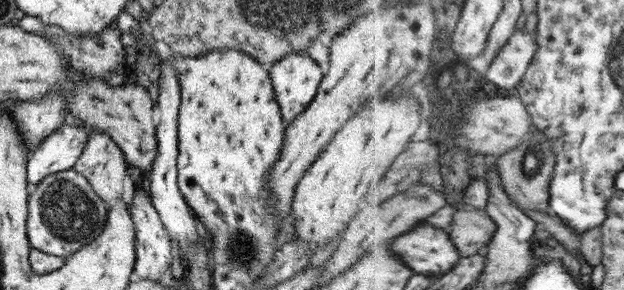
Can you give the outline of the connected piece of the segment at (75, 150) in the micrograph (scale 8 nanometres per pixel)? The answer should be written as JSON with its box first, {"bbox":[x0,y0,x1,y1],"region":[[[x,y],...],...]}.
{"bbox":[26,121,87,188],"region":[[[69,121],[55,127],[29,154],[26,181],[30,188],[47,175],[70,169],[82,153],[87,132]]]}

